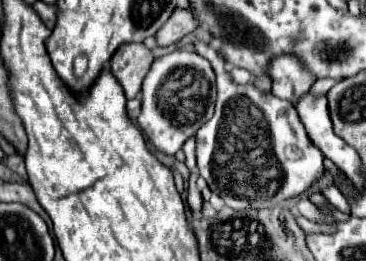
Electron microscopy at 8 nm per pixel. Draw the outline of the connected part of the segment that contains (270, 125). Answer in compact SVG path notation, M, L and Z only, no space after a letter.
M194 42L194 52L206 58L214 72L216 72L216 112L206 126L202 126L196 134L196 158L198 158L198 172L208 182L210 190L218 194L226 206L234 210L246 208L274 208L278 202L294 198L302 194L308 186L312 186L324 172L324 154L320 148L314 146L304 124L300 122L296 108L286 106L288 100L276 98L272 92L262 92L254 84L236 84L232 76L226 72L226 60L218 50L214 50L206 42Z

